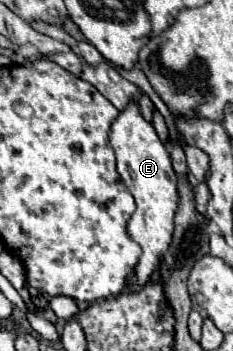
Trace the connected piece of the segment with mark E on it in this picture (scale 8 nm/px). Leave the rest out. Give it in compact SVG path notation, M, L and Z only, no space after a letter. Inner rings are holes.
M130 101L126 109L120 111L120 115L114 119L110 127L108 139L116 153L118 173L136 201L136 211L130 217L126 231L142 249L134 275L136 283L144 285L150 279L152 271L156 269L160 255L164 255L170 245L170 237L174 231L174 213L178 207L178 187L176 187L178 177L172 169L166 145L158 139L154 125L142 117L138 101Z

